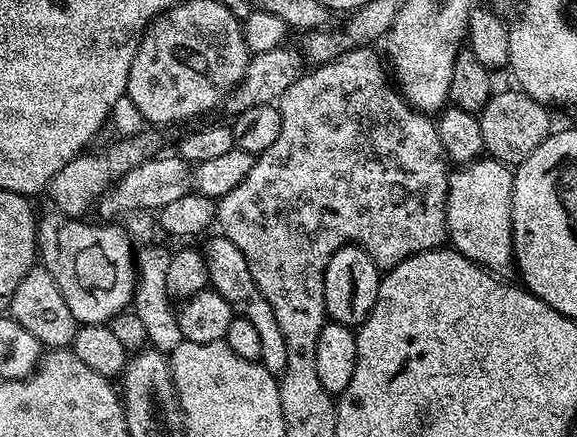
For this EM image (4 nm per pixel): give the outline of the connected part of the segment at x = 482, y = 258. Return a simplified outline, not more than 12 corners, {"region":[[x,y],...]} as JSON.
{"region":[[480,158],[448,175],[454,251],[515,264],[512,169]]}

